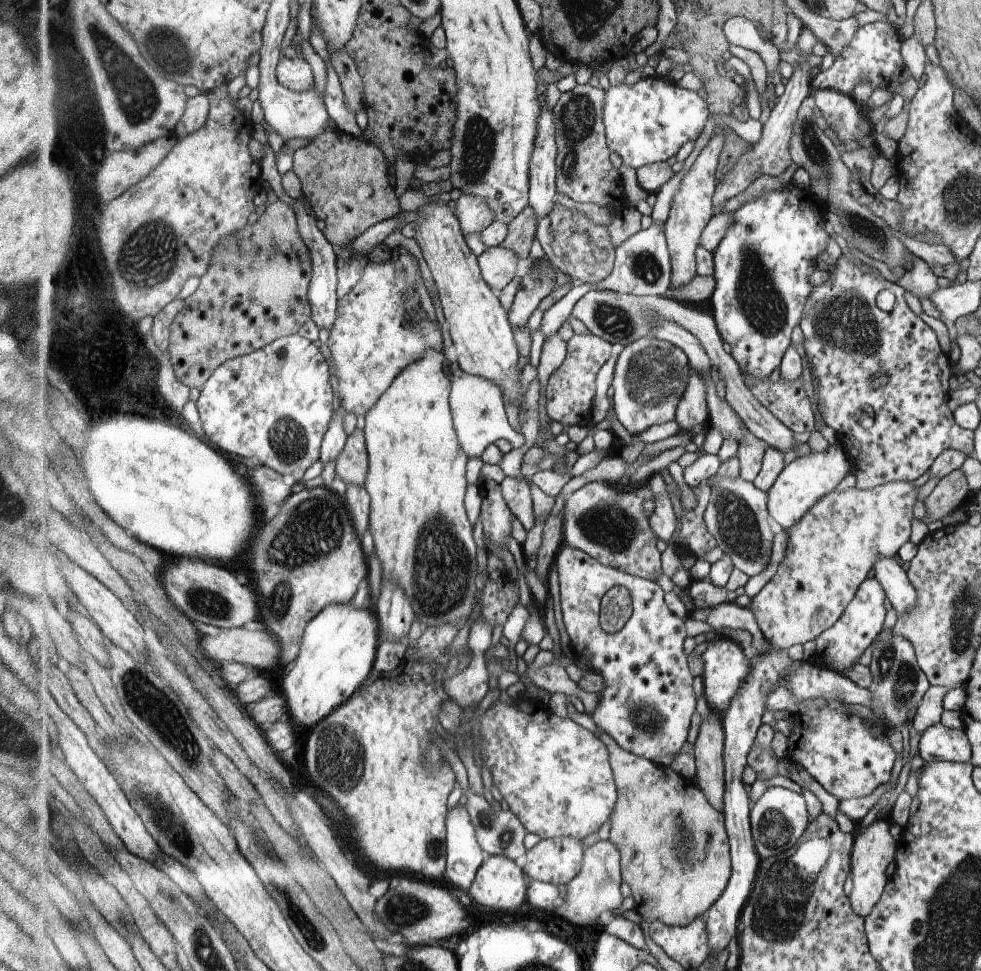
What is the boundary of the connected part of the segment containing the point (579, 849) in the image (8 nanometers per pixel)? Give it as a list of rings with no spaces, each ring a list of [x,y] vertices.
[[[571,837],[541,840],[528,850],[525,873],[534,881],[568,885],[583,870],[588,848],[581,841]]]

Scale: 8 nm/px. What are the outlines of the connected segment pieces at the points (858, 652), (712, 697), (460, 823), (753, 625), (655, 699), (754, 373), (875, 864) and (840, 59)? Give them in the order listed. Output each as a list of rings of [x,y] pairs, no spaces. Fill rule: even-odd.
[[[875,576],[867,578],[859,587],[853,602],[847,606],[845,614],[839,618],[839,622],[833,628],[829,628],[827,632],[823,632],[816,640],[815,653],[820,655],[824,668],[833,666],[835,671],[843,673],[845,670],[859,665],[859,658],[875,642],[875,638],[879,638],[883,632],[883,616],[885,616],[883,598],[885,598],[883,584]]]
[[[719,636],[715,640],[710,640],[709,648],[703,653],[703,662],[705,662],[705,670],[701,675],[703,695],[709,708],[715,708],[725,715],[727,708],[731,706],[733,699],[743,686],[745,678],[751,674],[751,659],[735,640]]]
[[[467,804],[453,806],[447,814],[446,825],[447,862],[444,877],[459,890],[467,892],[473,886],[487,854],[479,844]]]
[[[735,602],[720,604],[709,614],[706,623],[711,625],[714,631],[746,629],[752,635],[751,644],[757,650],[764,650],[767,647],[766,636],[749,606],[737,606]]]
[[[567,544],[554,555],[556,569],[559,576],[560,603],[563,622],[570,638],[570,644],[575,654],[584,656],[591,662],[592,670],[600,673],[605,682],[601,691],[602,700],[591,715],[593,721],[607,734],[619,743],[627,752],[632,752],[641,758],[654,761],[657,756],[665,754],[679,754],[683,744],[689,738],[691,716],[696,712],[697,699],[693,692],[693,672],[689,664],[689,655],[683,652],[683,642],[687,638],[685,618],[681,619],[671,612],[665,602],[663,587],[655,581],[627,574],[623,569],[611,568],[601,564],[595,557],[589,556],[578,548]],[[619,584],[633,584],[627,586],[633,596],[633,616],[625,624],[621,632],[607,634],[601,628],[601,600],[603,596],[619,586]]]
[[[789,182],[780,192],[772,191],[766,193],[756,200],[745,203],[740,209],[735,211],[735,222],[733,222],[731,230],[727,230],[727,236],[723,238],[723,242],[714,252],[714,276],[715,280],[717,280],[717,288],[710,302],[712,303],[713,316],[715,317],[721,336],[724,338],[724,342],[730,345],[731,353],[739,363],[742,373],[744,375],[751,375],[753,381],[749,381],[748,384],[755,384],[755,381],[759,382],[763,378],[768,378],[775,368],[780,368],[787,350],[793,344],[791,342],[791,334],[793,334],[793,330],[797,326],[800,326],[803,320],[803,314],[808,305],[809,296],[811,296],[811,292],[815,288],[811,284],[811,274],[817,270],[817,258],[827,250],[829,238],[830,234],[827,232],[827,228],[825,228],[825,215],[821,214],[821,208],[819,208],[819,202],[817,202],[815,194],[810,189],[803,190],[803,188],[799,188],[793,182]]]
[[[887,814],[876,818],[863,832],[856,834],[855,850],[852,852],[853,886],[849,897],[859,916],[866,917],[873,912],[886,888],[888,880],[885,878],[885,868],[894,860],[895,844],[899,840],[899,838],[895,840],[895,832],[891,832],[892,824],[895,824],[895,821],[890,814]]]
[[[887,22],[867,23],[854,34],[853,40],[841,56],[834,57],[834,63],[827,70],[816,71],[812,79],[813,92],[821,89],[835,89],[843,94],[853,94],[859,84],[870,84],[873,90],[885,88],[891,83],[891,76],[901,66],[899,50],[901,37],[897,29]]]

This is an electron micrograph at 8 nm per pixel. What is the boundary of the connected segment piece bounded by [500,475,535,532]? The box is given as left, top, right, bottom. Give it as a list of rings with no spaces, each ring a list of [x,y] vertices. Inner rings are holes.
[[[504,477],[500,482],[501,492],[505,502],[511,508],[511,512],[523,522],[523,528],[527,532],[535,526],[535,512],[533,512],[533,496],[529,481],[524,478]]]

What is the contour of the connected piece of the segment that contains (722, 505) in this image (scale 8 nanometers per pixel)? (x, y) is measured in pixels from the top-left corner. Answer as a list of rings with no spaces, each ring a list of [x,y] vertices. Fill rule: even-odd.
[[[714,476],[712,497],[706,510],[707,530],[718,540],[720,549],[735,563],[736,568],[746,575],[761,574],[773,554],[775,532],[769,522],[768,493],[747,482],[743,477],[719,478]]]

